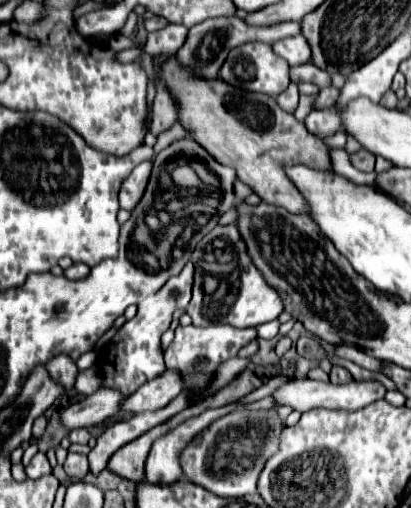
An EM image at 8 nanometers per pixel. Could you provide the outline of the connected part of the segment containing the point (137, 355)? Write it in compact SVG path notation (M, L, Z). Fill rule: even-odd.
M187 262L181 274L169 278L169 282L159 292L139 302L135 318L127 320L117 330L117 334L106 345L105 352L101 354L97 362L97 368L101 374L101 388L113 388L121 392L123 396L127 396L127 394L133 394L143 382L153 380L165 372L165 362L161 352L161 334L169 328L175 308L189 304L191 286L193 286L193 266L191 262Z

